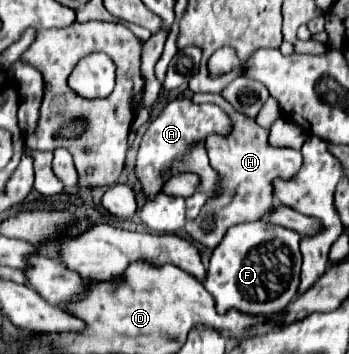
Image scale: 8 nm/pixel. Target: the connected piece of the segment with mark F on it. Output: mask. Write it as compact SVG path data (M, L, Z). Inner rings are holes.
M267 221L231 227L211 255L205 279L207 291L215 297L217 311L225 313L229 307L235 307L243 313L275 313L295 299L299 293L301 269L299 239L299 233Z

